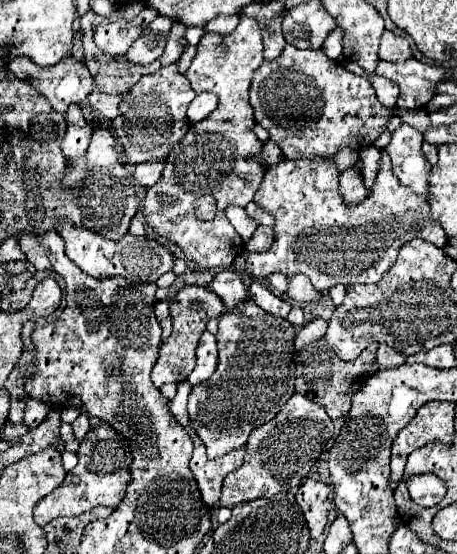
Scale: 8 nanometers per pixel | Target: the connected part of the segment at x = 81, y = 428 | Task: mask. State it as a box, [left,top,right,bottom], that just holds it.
[72,413,90,441]

